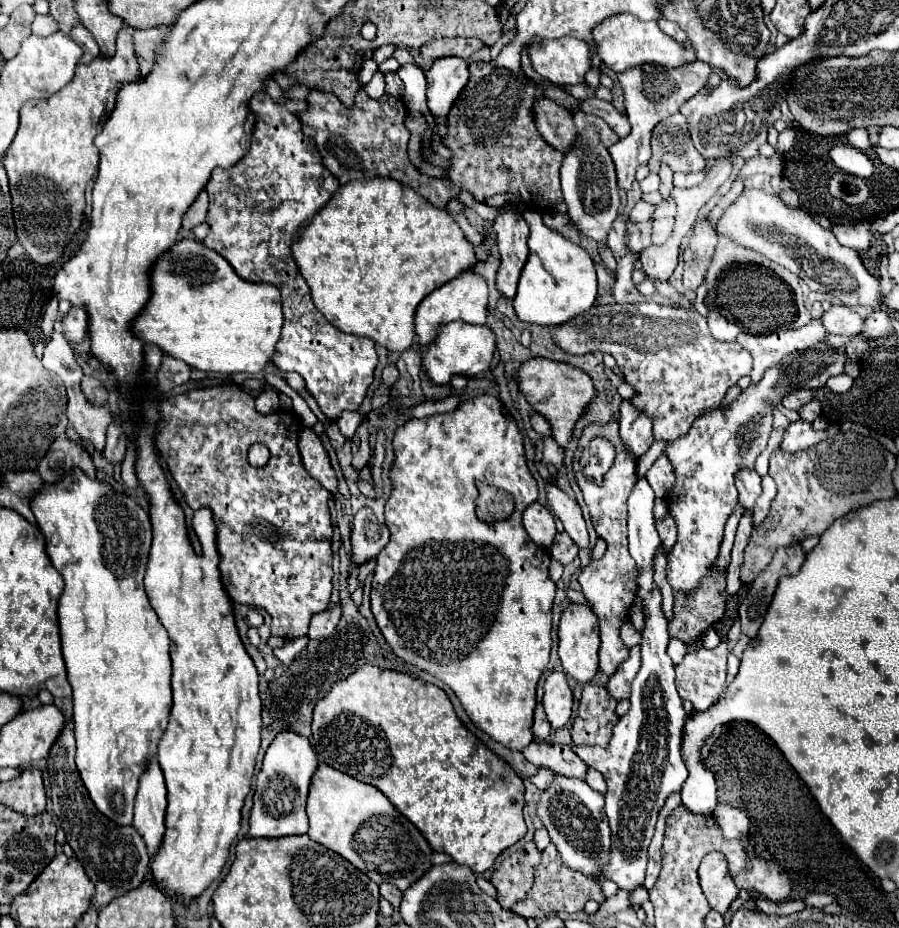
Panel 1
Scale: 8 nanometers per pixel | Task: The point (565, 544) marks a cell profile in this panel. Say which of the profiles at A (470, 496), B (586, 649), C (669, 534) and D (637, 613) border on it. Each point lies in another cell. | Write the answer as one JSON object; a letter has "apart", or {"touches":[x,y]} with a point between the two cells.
{"A":{"touches":[548,552]},"B":"apart","C":"apart","D":"apart"}

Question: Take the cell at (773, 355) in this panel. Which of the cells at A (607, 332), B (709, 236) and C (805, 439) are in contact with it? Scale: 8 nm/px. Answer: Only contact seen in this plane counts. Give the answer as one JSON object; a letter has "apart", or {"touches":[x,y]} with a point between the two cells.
{"A":{"touches":[749,354]},"B":"apart","C":"apart"}

